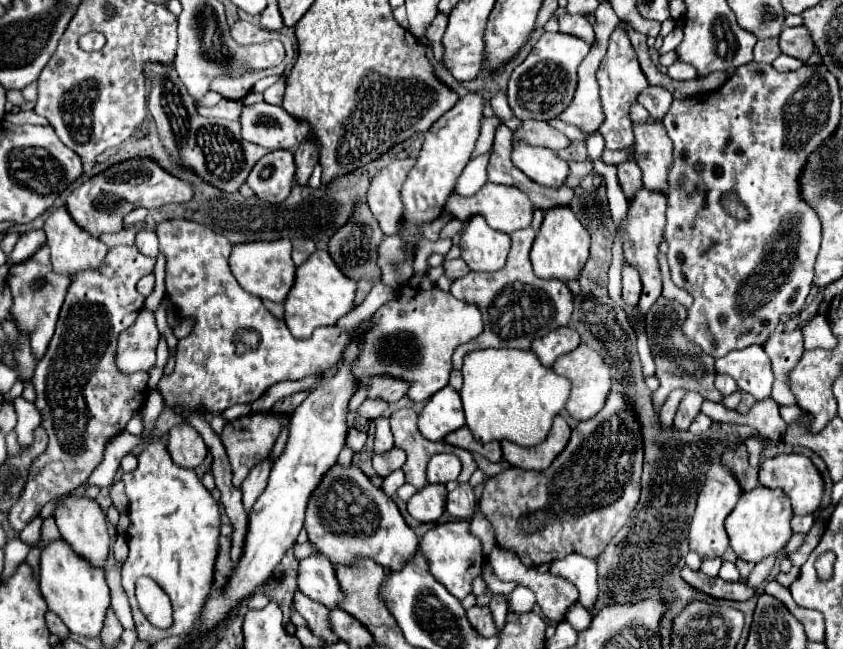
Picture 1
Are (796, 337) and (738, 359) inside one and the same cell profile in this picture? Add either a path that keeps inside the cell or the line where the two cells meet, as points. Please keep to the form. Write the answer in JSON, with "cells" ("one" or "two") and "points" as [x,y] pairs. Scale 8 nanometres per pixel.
{"cells":"two","points":[[763,345],[765,352],[769,355],[769,358],[771,359],[772,369],[774,372],[772,397]]}

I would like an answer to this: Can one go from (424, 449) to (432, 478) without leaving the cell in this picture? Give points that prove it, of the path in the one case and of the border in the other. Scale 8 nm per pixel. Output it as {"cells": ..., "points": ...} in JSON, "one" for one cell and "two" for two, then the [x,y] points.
{"cells":"two","points":[[428,483],[427,466],[429,460],[435,454],[442,453],[453,453],[461,459],[462,474],[459,476],[458,481]]}

